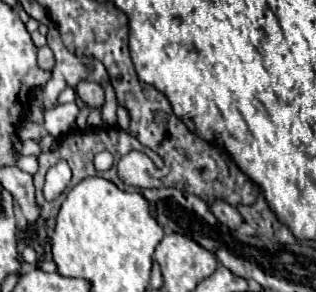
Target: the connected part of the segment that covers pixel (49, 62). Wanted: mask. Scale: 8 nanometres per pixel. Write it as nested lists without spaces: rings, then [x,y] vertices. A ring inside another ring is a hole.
[[[45,45],[38,48],[37,62],[40,68],[51,71],[55,65],[55,58],[52,50]]]

